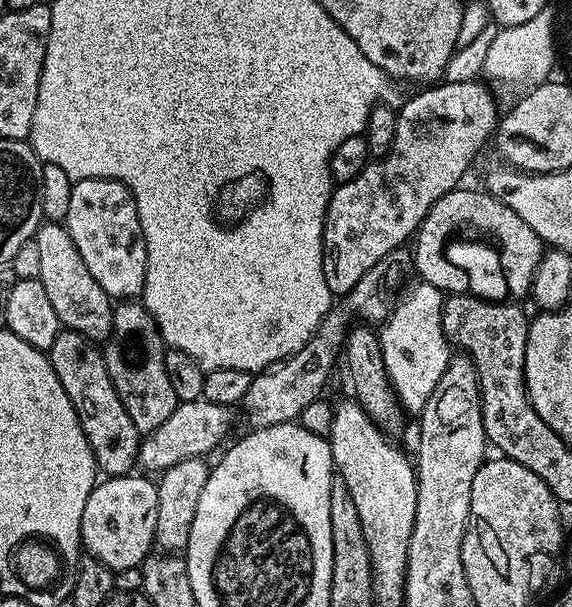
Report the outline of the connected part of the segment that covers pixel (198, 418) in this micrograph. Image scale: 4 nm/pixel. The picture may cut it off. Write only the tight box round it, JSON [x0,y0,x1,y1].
[138,398,232,473]

